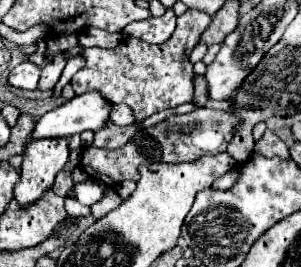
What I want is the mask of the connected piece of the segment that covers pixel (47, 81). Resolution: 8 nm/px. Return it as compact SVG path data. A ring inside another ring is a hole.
M62 55L52 57L52 59L44 65L44 69L42 69L42 77L40 77L38 89L52 89L52 87L58 83L64 65L66 65L66 59L64 59Z

